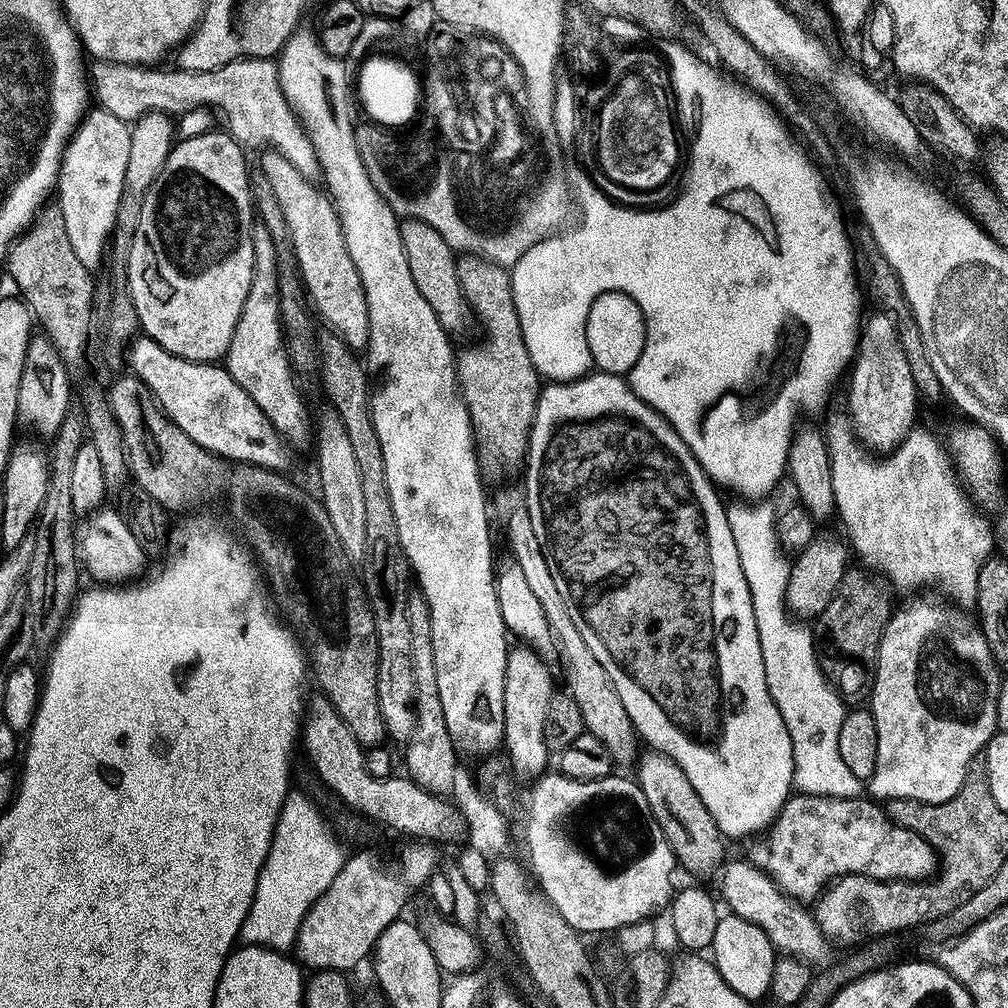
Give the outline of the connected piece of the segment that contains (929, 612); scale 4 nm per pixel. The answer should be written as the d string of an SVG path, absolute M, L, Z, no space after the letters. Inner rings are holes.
M920 594L913 604L905 608L897 607L892 615L888 617L888 624L884 627L884 633L880 639L880 649L876 659L876 677L872 683L872 694L870 697L870 711L874 718L874 726L878 730L878 762L874 766L874 774L866 782L866 788L873 792L871 795L877 801L887 802L906 798L907 800L921 800L927 804L941 804L950 798L954 798L964 787L969 779L968 767L972 764L972 756L985 751L988 741L996 735L996 715L998 714L998 690L1002 679L1002 669L997 662L990 646L984 637L984 631L980 629L975 619L968 617L969 613L951 603L939 604L932 596Z

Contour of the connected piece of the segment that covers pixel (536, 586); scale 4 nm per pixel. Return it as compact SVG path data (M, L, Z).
M517 487L516 489L506 488L497 494L495 500L493 498L492 504L495 511L497 508L506 520L513 561L522 570L522 576L525 578L527 586L533 591L534 598L541 603L558 652L560 648L565 660L566 690L578 703L584 722L584 731L589 732L594 738L598 738L598 742L602 742L602 746L606 746L606 750L612 755L613 761L617 765L628 763L631 765L638 756L636 730L632 727L629 715L626 714L626 708L614 690L609 675L606 674L602 664L594 658L590 648L583 642L578 628L574 626L573 619L570 618L566 602L563 601L562 594L559 593L558 586L555 585L554 578L551 577L550 568L546 565L545 554L542 552L541 543L538 542L538 536L534 533L531 525L523 493Z

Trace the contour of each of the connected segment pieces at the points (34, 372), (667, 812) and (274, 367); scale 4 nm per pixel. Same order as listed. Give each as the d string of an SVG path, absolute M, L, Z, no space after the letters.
M43 334L33 335L26 350L26 362L22 366L22 382L18 386L17 417L24 420L40 436L55 437L66 414L70 411L72 384L68 381L70 369L48 337Z
M655 750L641 751L635 768L634 779L642 794L646 794L654 822L658 822L670 850L676 855L677 865L696 876L710 875L716 868L716 860L725 859L726 840L714 818L710 818L710 810L706 810L702 798L698 798L698 790L690 786L690 778L682 774L680 767L667 754Z
M262 226L253 227L252 241L254 274L250 282L250 294L246 294L238 326L234 326L234 334L230 338L226 367L232 373L234 382L238 382L238 386L242 386L242 390L246 390L246 394L250 394L254 402L258 402L266 418L270 418L281 436L289 441L300 440L308 432L308 412L304 409L304 400L300 397L299 390L296 389L297 377L288 358L288 346L280 323L278 249Z

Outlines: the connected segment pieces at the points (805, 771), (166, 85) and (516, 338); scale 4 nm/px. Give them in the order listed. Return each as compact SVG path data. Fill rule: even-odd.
M729 503L726 508L730 534L734 534L734 546L738 546L742 572L746 574L746 582L750 586L754 622L758 626L762 662L766 666L766 686L790 734L794 750L792 782L795 791L805 796L859 797L862 781L850 774L846 762L842 762L842 754L838 754L838 730L842 730L845 701L840 699L839 692L829 684L824 674L813 629L794 618L784 602L790 560L787 560L789 557L781 547L777 513L772 513L768 504L740 503L744 504Z
M244 57L212 71L158 69L154 66L93 61L90 66L90 86L95 101L97 98L105 111L127 124L148 112L181 116L196 108L220 108L227 131L239 141L241 147L250 150L260 146L269 148L285 157L304 177L312 180L319 175L313 144L282 94L277 63L273 59Z
M464 254L456 260L460 289L473 317L484 327L485 340L481 348L464 348L461 352L459 349L456 382L472 420L479 455L492 464L519 469L528 455L528 435L534 422L536 403L540 400L542 377L526 350L512 293L513 277L507 274L503 267L483 256Z

